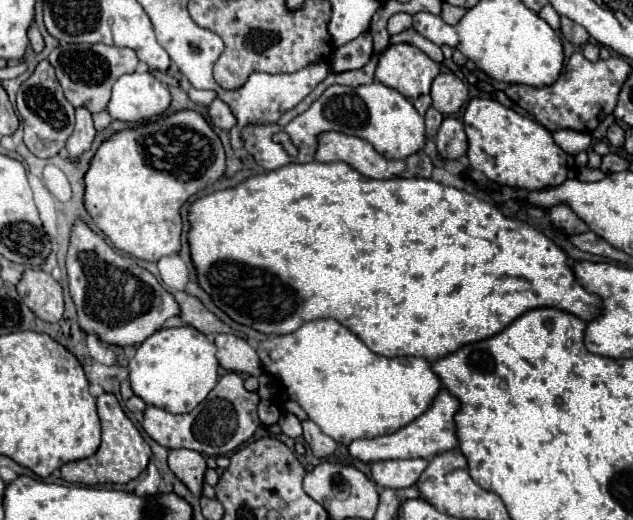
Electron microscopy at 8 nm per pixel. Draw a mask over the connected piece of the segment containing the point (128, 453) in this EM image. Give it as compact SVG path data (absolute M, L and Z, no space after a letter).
M101 394L97 398L97 412L99 412L101 428L103 428L103 442L101 442L99 450L89 458L63 464L61 478L71 484L87 484L87 486L125 484L125 482L137 478L147 468L147 462L151 458L151 448L143 440L141 432L127 418L119 400L115 398L115 394Z

